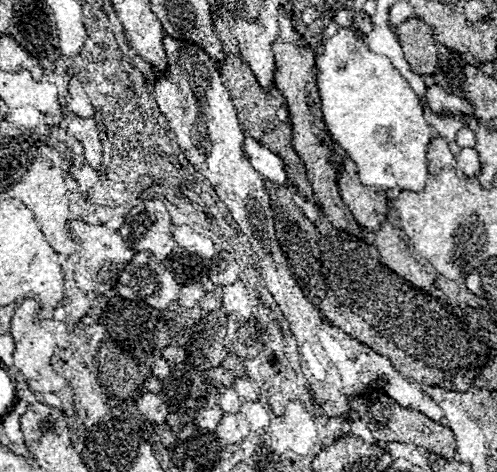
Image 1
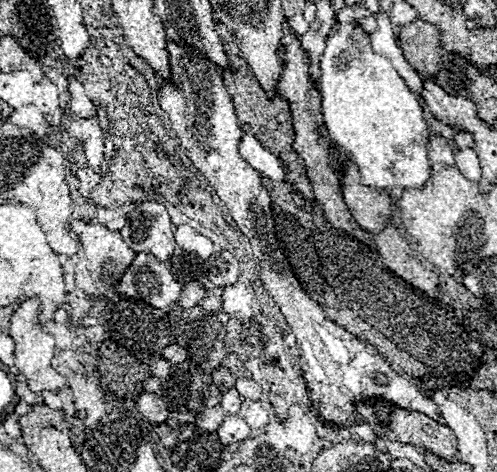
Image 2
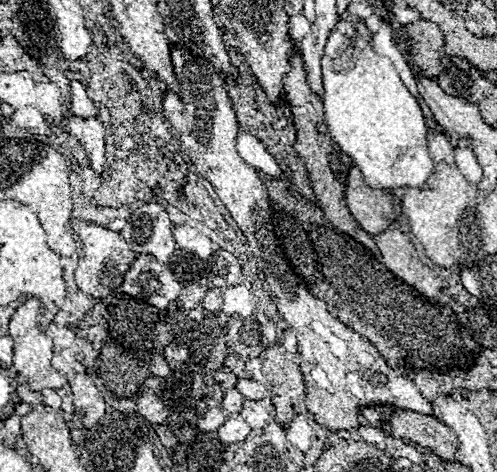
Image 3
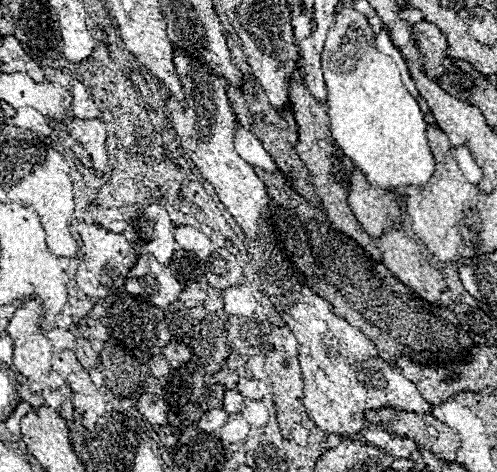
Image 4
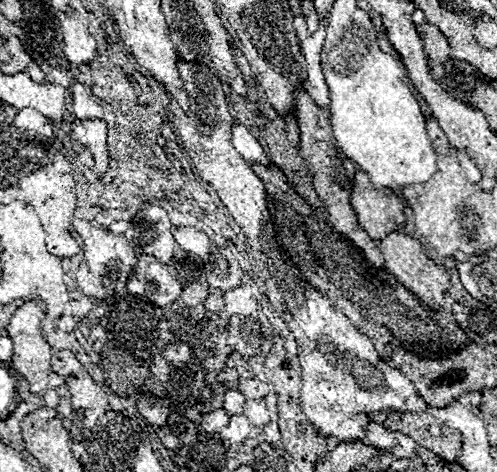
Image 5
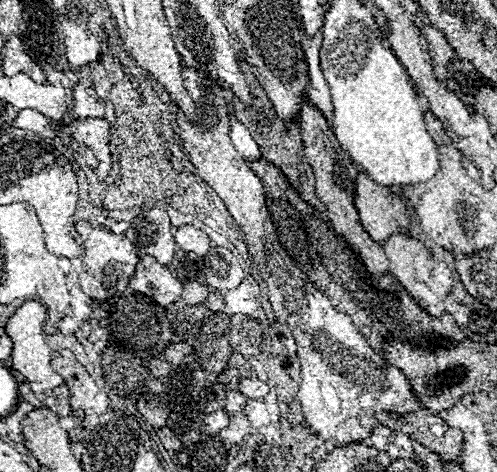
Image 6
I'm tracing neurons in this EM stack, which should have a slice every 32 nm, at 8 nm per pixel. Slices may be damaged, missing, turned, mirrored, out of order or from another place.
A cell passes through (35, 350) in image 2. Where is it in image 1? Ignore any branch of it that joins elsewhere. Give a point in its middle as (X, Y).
(34, 347)

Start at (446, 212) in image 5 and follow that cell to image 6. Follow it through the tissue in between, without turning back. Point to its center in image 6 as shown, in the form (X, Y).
(454, 210)

